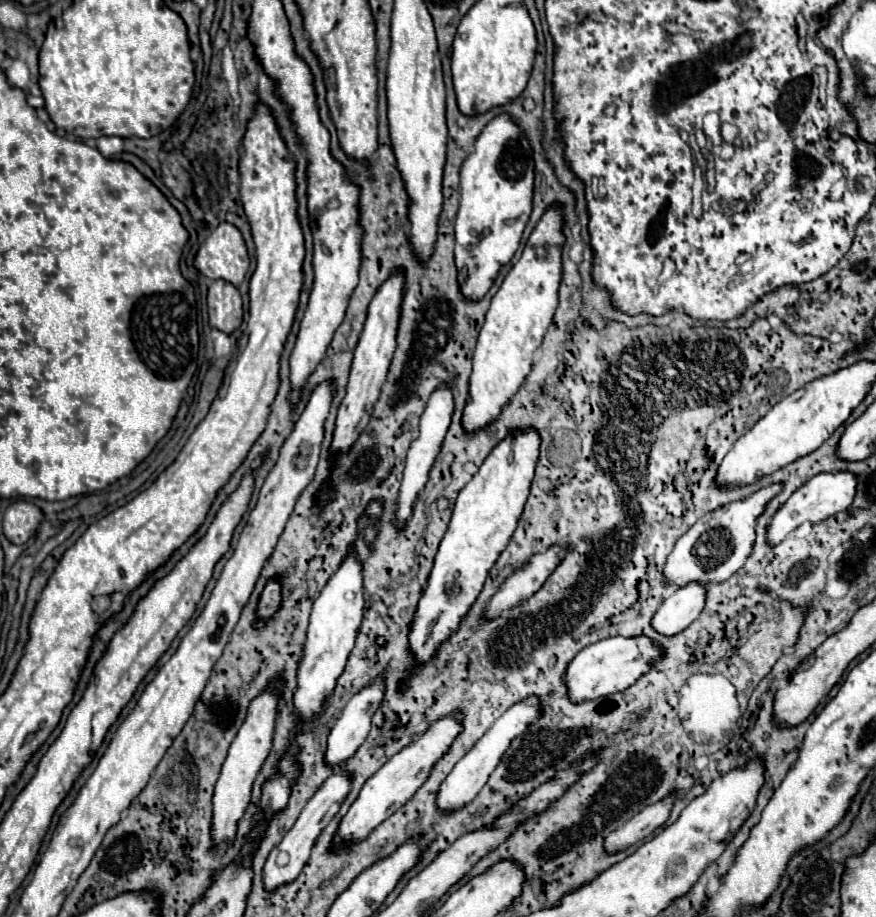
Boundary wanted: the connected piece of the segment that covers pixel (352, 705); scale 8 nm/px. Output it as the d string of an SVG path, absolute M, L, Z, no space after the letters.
M378 680L350 698L328 736L328 748L324 758L326 766L340 766L344 760L356 754L356 750L370 732L370 718L380 706L382 692L384 686L382 680Z

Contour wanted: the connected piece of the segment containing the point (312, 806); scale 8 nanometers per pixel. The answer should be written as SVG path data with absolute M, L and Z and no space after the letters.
M342 772L342 774L334 774L330 776L322 788L314 794L314 798L310 798L310 802L306 804L306 808L302 810L302 814L298 816L296 824L286 832L286 836L282 838L282 842L270 852L268 860L266 860L266 866L264 866L264 890L266 892L274 892L278 890L280 886L286 886L290 882L294 882L298 878L298 874L302 872L304 864L308 862L308 856L310 856L310 850L318 838L318 834L322 832L322 828L330 822L330 818L338 812L340 804L344 802L346 794L350 792L350 780L348 776Z

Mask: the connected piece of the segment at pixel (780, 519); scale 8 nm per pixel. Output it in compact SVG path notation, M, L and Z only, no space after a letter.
M836 472L836 474L818 474L804 486L800 486L772 516L770 524L766 526L766 544L776 546L780 544L792 530L796 530L800 524L810 522L818 524L842 510L846 510L852 504L852 498L856 494L856 478L850 472Z

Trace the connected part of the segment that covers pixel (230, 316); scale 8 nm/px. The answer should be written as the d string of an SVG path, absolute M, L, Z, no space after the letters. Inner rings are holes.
M214 280L208 288L208 322L226 334L242 324L242 298L236 286L226 280Z

